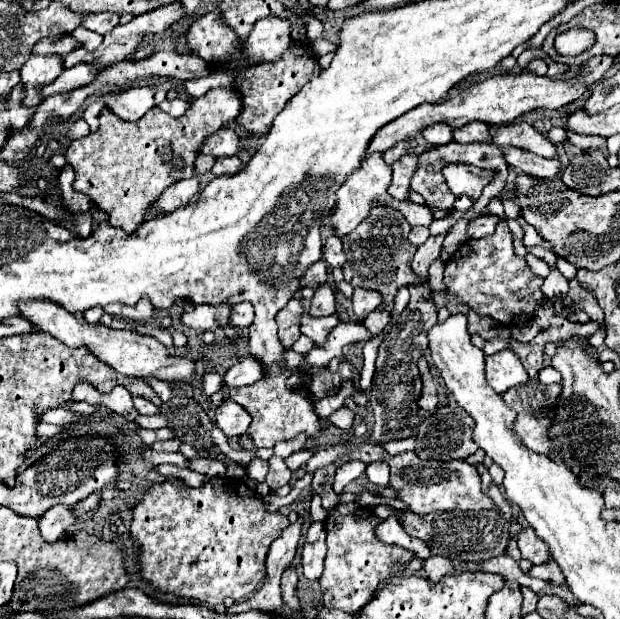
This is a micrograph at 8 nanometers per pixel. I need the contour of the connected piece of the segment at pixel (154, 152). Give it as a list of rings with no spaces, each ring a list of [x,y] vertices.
[[[216,87],[194,99],[188,113],[170,117],[158,107],[140,121],[122,121],[110,109],[100,113],[100,129],[84,139],[76,139],[66,149],[66,159],[74,167],[74,191],[84,193],[108,215],[112,227],[133,233],[144,222],[148,207],[166,187],[194,175],[194,159],[202,141],[240,115],[240,97],[234,89]]]

